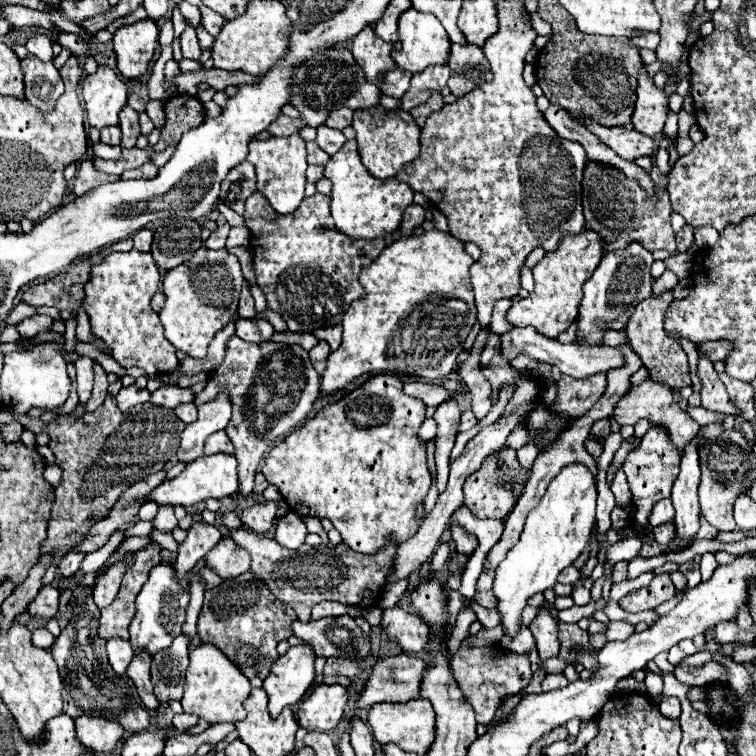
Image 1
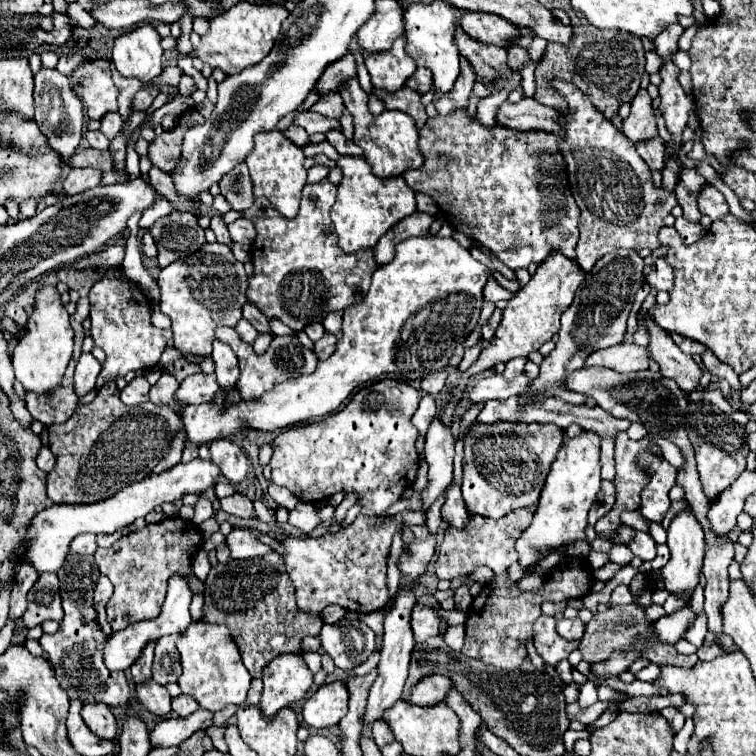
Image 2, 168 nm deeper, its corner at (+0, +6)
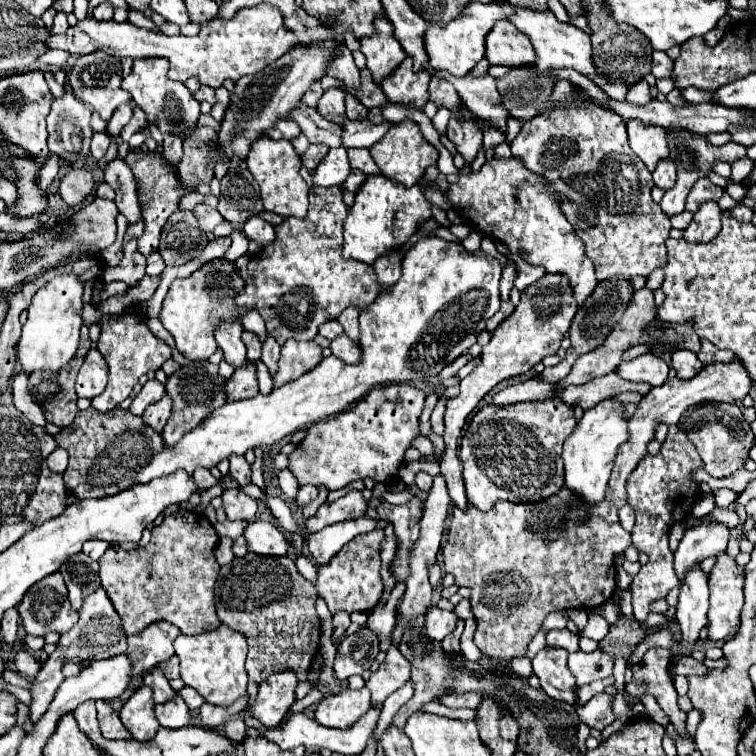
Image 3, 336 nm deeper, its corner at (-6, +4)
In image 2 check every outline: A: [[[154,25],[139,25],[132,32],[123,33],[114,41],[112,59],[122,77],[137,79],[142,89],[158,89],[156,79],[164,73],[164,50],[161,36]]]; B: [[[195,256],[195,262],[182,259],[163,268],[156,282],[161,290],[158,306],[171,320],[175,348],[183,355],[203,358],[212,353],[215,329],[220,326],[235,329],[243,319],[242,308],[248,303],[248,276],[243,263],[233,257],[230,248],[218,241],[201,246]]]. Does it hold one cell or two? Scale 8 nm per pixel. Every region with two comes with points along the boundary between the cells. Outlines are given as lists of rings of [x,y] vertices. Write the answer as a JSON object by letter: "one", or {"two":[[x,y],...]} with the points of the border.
{"A":"one","B":"one"}

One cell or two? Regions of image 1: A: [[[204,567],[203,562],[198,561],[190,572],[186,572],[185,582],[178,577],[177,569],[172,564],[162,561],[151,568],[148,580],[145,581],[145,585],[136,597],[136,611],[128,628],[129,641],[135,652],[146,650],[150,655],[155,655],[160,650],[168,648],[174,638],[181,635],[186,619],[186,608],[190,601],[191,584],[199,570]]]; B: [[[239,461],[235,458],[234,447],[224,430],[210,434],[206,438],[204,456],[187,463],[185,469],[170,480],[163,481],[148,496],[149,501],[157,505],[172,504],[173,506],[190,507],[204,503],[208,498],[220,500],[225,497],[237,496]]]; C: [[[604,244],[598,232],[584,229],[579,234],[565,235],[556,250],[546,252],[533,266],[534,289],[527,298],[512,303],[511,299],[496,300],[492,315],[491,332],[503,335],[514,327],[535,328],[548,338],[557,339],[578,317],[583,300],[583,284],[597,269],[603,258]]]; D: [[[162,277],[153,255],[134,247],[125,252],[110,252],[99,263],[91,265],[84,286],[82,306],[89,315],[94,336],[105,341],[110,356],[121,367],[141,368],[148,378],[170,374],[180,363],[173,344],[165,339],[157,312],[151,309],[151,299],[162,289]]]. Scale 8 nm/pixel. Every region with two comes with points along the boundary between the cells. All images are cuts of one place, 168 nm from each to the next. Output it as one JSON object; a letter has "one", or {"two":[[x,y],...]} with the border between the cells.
{"A":"one","B":{"two":[[204,455],[220,451],[233,455]]},"C":{"two":[[512,303],[506,311],[506,319],[513,327]]},"D":"one"}

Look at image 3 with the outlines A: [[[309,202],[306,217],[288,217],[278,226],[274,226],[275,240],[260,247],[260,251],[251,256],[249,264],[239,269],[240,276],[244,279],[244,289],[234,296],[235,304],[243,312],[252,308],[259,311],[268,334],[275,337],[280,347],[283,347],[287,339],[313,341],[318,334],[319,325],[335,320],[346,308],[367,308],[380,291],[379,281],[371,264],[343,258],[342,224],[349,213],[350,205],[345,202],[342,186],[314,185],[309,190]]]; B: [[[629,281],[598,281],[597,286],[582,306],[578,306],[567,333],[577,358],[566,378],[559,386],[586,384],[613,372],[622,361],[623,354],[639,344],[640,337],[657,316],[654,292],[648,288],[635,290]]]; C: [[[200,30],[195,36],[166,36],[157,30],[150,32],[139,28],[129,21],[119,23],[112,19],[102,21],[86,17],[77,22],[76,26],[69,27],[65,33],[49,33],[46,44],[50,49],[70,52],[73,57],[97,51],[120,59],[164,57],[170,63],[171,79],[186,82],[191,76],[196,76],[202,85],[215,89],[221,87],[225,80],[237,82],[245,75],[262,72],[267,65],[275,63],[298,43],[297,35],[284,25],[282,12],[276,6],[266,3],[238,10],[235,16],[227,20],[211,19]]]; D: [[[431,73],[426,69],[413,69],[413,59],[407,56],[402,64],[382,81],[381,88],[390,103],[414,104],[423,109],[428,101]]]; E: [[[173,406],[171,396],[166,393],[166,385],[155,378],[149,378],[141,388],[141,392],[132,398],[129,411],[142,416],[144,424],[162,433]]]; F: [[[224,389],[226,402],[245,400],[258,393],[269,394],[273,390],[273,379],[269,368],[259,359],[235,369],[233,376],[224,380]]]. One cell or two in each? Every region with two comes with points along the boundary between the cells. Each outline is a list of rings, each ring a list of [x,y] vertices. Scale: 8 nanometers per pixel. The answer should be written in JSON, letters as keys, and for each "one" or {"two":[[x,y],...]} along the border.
{"A":"one","B":{"two":[[635,290],[627,307],[607,337],[593,350],[579,356]]},"C":"one","D":"one","E":{"two":[[165,393],[157,401],[151,403],[142,415]]},"F":{"two":[[254,363],[256,378],[258,392]]}}

